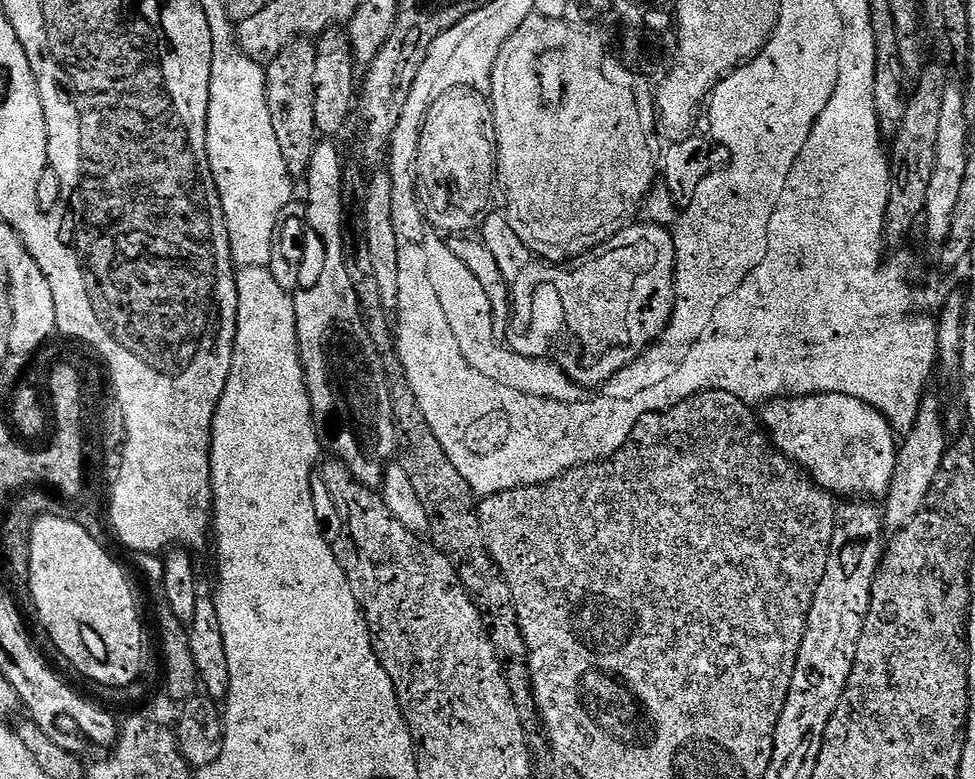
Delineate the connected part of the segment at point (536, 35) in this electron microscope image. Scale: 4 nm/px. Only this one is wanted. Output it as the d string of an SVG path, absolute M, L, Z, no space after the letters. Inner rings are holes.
M559 22L548 24L545 28L525 27L519 30L500 45L500 53L494 62L490 83L490 99L494 108L490 111L491 127L494 129L494 155L496 154L496 176L500 179L500 188L504 191L504 216L506 228L514 237L515 243L521 244L523 251L541 256L541 261L555 266L563 264L570 258L587 257L588 252L601 247L606 242L610 230L617 226L618 220L627 218L635 209L636 202L643 196L652 178L652 160L649 157L648 144L644 138L642 116L636 113L634 102L634 82L628 72L612 60L612 55L606 54L603 42L595 35L588 35L584 30L566 30L566 26Z

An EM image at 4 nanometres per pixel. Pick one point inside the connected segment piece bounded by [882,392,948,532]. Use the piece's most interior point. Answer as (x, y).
(919, 457)

